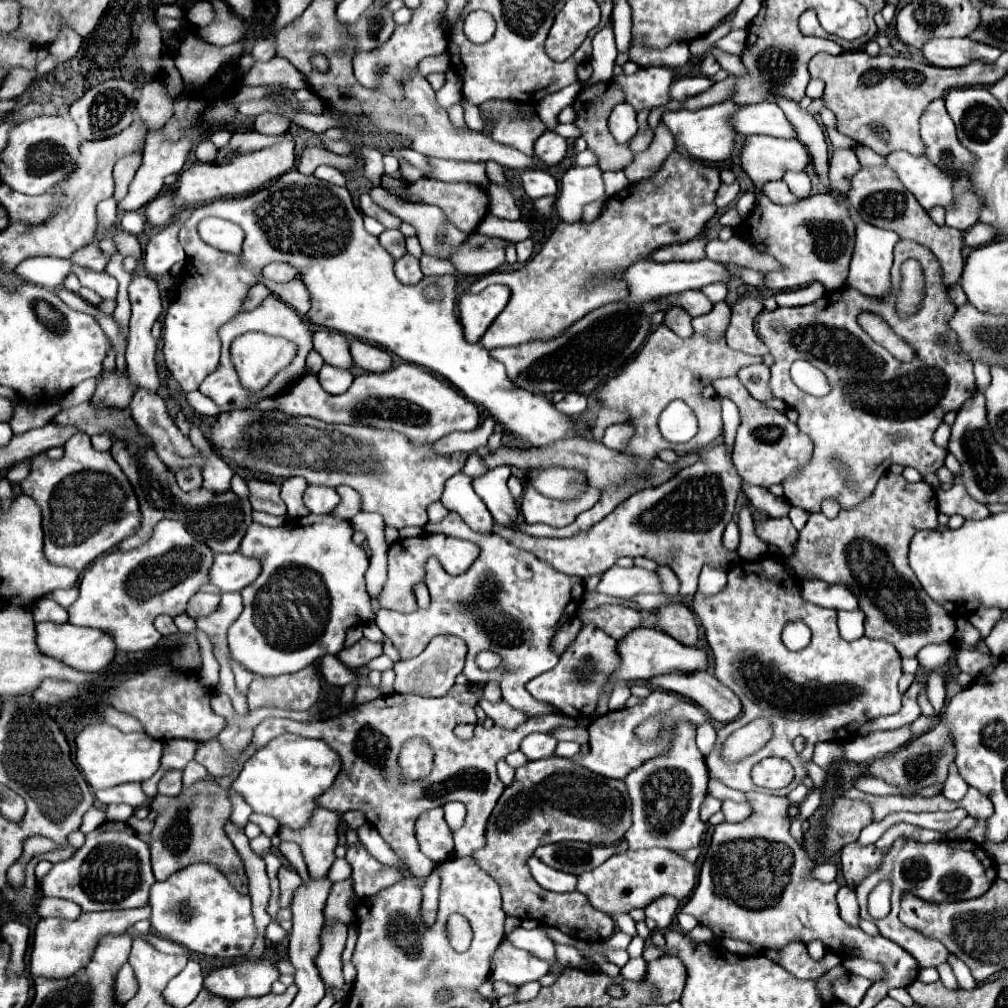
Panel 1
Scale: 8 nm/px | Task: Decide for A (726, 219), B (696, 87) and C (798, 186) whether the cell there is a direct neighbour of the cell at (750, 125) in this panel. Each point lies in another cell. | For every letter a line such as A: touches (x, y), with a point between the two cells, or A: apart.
A: apart
B: apart
C: apart

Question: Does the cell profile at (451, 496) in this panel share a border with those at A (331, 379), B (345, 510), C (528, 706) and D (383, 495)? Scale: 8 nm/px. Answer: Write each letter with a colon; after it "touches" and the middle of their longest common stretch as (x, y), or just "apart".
A: apart
B: apart
C: touches (467, 523)
D: touches (445, 482)

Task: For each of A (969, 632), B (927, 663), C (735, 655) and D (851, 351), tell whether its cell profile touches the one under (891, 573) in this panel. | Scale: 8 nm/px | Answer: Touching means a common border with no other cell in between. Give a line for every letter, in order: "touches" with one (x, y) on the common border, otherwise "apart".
A: touches (954, 624)
B: touches (932, 643)
C: touches (887, 641)
D: touches (863, 500)

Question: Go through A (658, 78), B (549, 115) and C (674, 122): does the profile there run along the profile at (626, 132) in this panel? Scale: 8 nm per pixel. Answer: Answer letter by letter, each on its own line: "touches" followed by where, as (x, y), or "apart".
A: touches (631, 105)
B: apart
C: apart

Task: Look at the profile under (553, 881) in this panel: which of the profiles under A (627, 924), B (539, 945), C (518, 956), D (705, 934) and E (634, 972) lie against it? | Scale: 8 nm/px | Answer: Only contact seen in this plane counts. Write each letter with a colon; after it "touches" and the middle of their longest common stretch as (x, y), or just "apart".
A: apart
B: apart
C: apart
D: apart
E: apart

